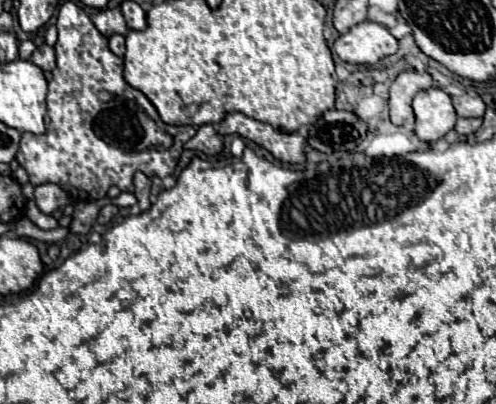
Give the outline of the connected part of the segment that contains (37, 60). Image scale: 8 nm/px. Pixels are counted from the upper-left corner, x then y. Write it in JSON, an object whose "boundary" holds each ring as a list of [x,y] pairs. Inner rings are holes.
{"boundary":[[[43,43],[41,47],[37,47],[37,49],[33,51],[31,61],[33,61],[37,67],[41,67],[43,71],[51,71],[51,69],[55,69],[55,49],[49,47],[47,43]]]}

